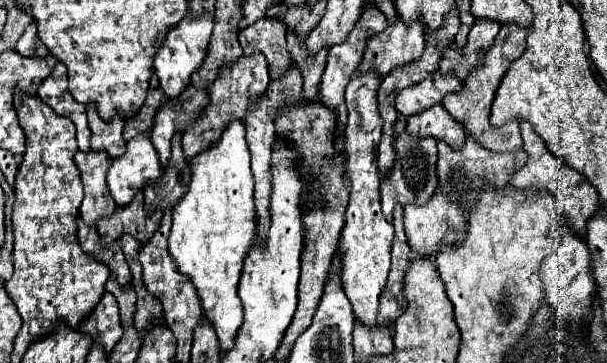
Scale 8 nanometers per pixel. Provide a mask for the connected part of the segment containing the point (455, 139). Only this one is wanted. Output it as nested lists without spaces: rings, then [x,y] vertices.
[[[443,103],[425,109],[423,113],[415,113],[415,117],[407,119],[407,131],[417,137],[435,137],[447,141],[451,147],[461,147],[465,141],[465,129],[443,109]]]

